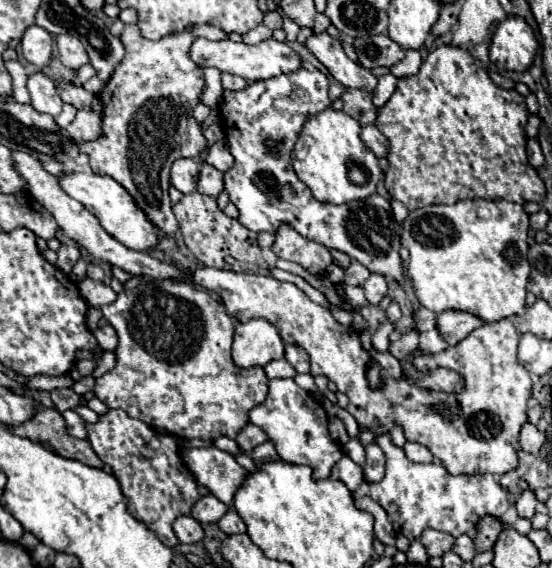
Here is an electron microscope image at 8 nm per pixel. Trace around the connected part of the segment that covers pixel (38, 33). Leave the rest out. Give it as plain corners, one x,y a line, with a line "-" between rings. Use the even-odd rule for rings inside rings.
34,24
34,26
26,28
20,48
22,48
24,58
30,64
34,64
38,68
46,68
50,54
52,54
52,36
44,28

